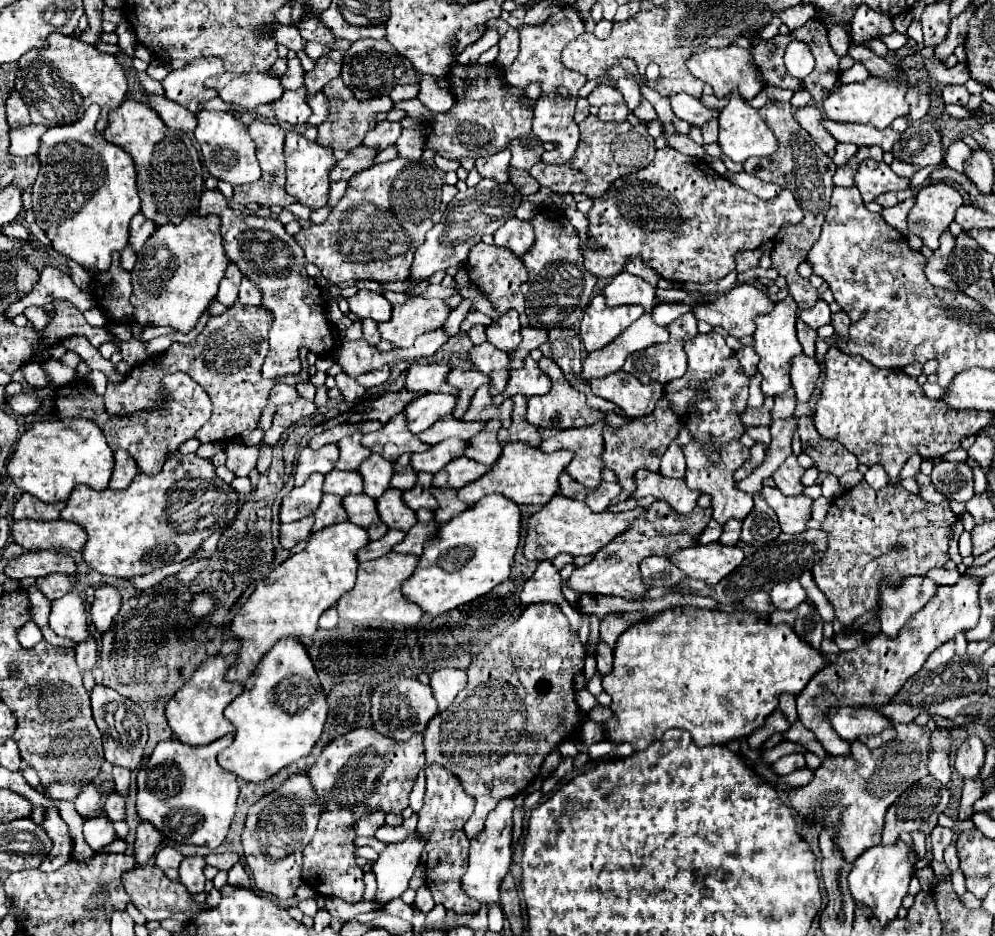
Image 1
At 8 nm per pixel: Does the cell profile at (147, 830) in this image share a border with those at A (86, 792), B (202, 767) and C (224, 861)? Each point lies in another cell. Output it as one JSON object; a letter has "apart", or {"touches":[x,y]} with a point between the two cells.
{"A":"apart","B":{"touches":[156,828]},"C":"apart"}

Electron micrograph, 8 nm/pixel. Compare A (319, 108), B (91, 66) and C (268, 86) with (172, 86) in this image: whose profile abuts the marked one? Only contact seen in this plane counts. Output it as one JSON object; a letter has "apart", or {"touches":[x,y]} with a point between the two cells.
{"A":"apart","B":"apart","C":{"touches":[212,88]}}

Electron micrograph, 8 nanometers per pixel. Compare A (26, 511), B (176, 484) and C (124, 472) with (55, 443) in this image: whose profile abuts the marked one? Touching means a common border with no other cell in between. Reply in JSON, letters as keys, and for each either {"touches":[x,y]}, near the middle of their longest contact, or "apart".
{"A":{"touches":[30,494]},"B":{"touches":[88,487]},"C":{"touches":[112,470]}}

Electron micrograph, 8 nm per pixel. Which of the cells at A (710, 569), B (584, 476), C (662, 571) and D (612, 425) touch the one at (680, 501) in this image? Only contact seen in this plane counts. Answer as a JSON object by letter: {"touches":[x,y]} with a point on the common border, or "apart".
{"A":"apart","B":"apart","C":"apart","D":{"touches":[634,476]}}

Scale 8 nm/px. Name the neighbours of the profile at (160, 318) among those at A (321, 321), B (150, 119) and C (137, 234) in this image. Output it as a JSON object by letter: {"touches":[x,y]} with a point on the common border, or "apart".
{"A":{"touches":[220,233]},"B":{"touches":[179,223]},"C":{"touches":[146,242]}}

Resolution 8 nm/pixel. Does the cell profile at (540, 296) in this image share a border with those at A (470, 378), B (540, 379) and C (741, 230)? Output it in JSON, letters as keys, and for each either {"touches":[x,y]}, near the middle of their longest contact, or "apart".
{"A":"apart","B":"apart","C":{"touches":[586,267]}}

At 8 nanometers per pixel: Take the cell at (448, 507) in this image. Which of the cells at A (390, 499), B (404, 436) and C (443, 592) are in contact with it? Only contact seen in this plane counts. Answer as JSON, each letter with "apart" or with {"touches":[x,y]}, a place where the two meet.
{"A":"apart","B":"apart","C":{"touches":[456,515]}}

